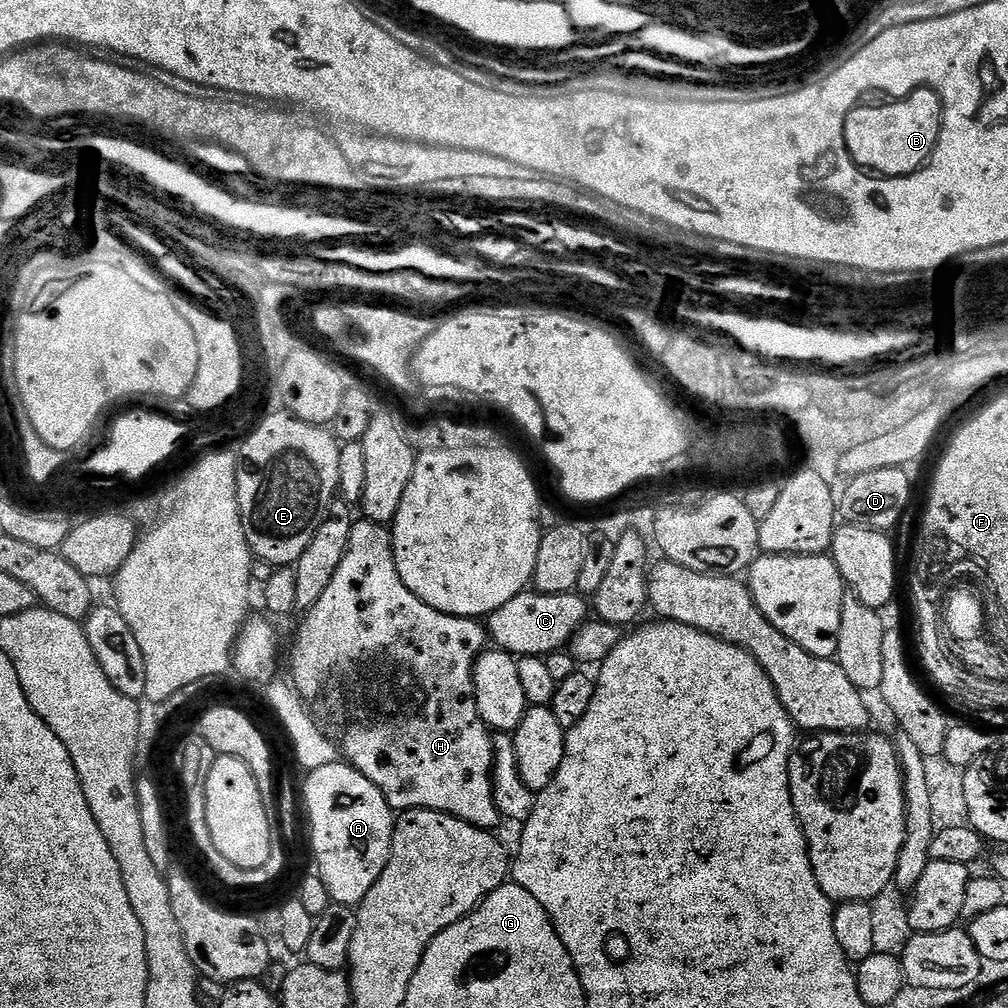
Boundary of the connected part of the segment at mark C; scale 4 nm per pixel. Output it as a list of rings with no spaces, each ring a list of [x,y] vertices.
[[[525,590],[510,598],[506,606],[498,606],[498,610],[494,610],[492,615],[487,617],[486,631],[489,641],[501,652],[508,652],[517,658],[545,657],[568,646],[572,636],[584,625],[589,616],[589,601],[575,591],[546,594]]]

